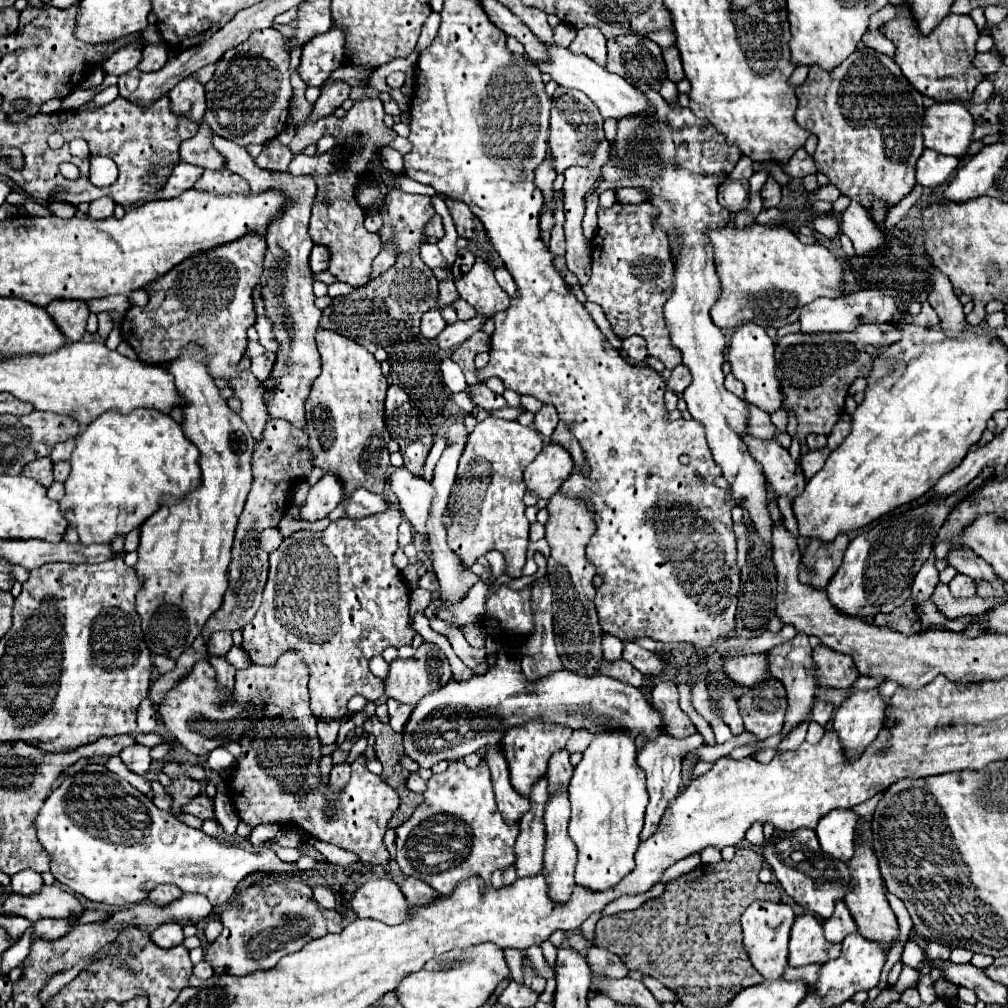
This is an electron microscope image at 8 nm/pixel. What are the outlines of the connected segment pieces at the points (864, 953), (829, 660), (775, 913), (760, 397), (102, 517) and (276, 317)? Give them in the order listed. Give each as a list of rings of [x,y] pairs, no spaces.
[[[859,933],[847,935],[843,941],[841,957],[825,963],[821,967],[817,983],[809,985],[809,991],[813,991],[817,997],[821,997],[823,1007],[837,1007],[837,1005],[849,1001],[857,991],[869,991],[879,983],[879,975],[885,965],[885,959],[887,959],[885,955],[887,955],[887,951],[879,943],[867,941]]]
[[[827,647],[813,649],[813,661],[817,687],[849,689],[859,677],[859,671],[857,667],[853,667],[853,659],[849,655],[829,651]]]
[[[755,901],[749,905],[741,917],[743,925],[743,945],[753,963],[753,967],[767,979],[779,979],[787,967],[787,943],[789,931],[793,925],[793,909],[783,903],[769,903],[769,901]]]
[[[747,323],[735,329],[733,337],[731,337],[731,345],[729,345],[729,353],[727,353],[727,361],[731,363],[731,371],[733,375],[745,385],[745,401],[749,405],[759,407],[761,411],[767,411],[769,415],[783,409],[783,395],[781,395],[781,385],[777,381],[775,375],[775,357],[773,357],[773,341],[767,337],[765,329],[755,325],[755,323]]]
[[[135,409],[133,413],[127,413],[127,415],[123,415],[123,413],[103,413],[97,421],[93,421],[91,425],[87,425],[87,429],[77,437],[77,447],[75,447],[75,451],[73,451],[73,455],[71,455],[71,475],[69,475],[69,479],[65,481],[65,491],[67,491],[67,493],[65,493],[65,497],[61,499],[61,503],[59,503],[59,505],[61,505],[61,511],[63,511],[65,519],[77,529],[81,543],[85,543],[85,545],[111,543],[115,537],[127,535],[127,533],[131,533],[133,529],[137,529],[139,525],[143,525],[143,523],[161,507],[161,497],[163,497],[163,495],[173,495],[173,497],[177,497],[177,499],[189,495],[189,491],[191,491],[193,487],[197,487],[197,483],[201,483],[201,471],[199,471],[197,459],[199,459],[197,447],[183,435],[181,427],[179,427],[169,415],[165,415],[165,413],[161,413],[161,411],[155,411],[155,409]]]
[[[213,137],[213,145],[217,151],[227,159],[227,169],[231,173],[241,175],[249,181],[251,191],[285,191],[289,195],[289,207],[285,207],[285,215],[281,219],[273,219],[269,225],[269,231],[265,233],[267,239],[267,257],[265,267],[261,275],[263,285],[263,301],[265,301],[265,315],[273,321],[275,339],[281,345],[281,353],[277,355],[277,363],[273,367],[273,373],[269,381],[265,383],[265,405],[273,419],[285,419],[293,423],[295,427],[305,427],[305,401],[309,397],[313,381],[321,373],[319,363],[319,351],[315,345],[315,331],[319,327],[321,309],[315,307],[315,295],[313,295],[313,271],[309,267],[309,255],[313,249],[313,241],[307,233],[311,207],[315,201],[315,179],[309,175],[295,177],[291,173],[277,173],[277,171],[265,171],[255,169],[255,161],[251,155],[239,147],[237,143]]]

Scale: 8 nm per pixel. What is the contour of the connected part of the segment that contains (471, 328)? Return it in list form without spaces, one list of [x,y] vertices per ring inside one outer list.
[[[475,315],[469,321],[457,321],[455,325],[447,325],[441,335],[437,335],[437,345],[441,349],[453,349],[459,347],[465,339],[469,339],[473,333],[477,333],[481,329],[481,325],[485,323],[487,317],[483,315]]]

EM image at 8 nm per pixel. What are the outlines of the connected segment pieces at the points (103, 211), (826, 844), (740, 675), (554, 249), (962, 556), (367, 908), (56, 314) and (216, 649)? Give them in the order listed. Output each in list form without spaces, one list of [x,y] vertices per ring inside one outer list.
[[[101,197],[101,199],[97,199],[97,201],[91,203],[91,209],[89,209],[87,215],[89,215],[91,219],[107,219],[107,217],[113,215],[113,209],[115,209],[113,199]]]
[[[833,809],[817,825],[821,849],[839,861],[849,861],[855,851],[855,829],[859,815],[853,809]]]
[[[745,655],[745,657],[733,657],[725,661],[725,673],[739,685],[753,687],[755,683],[765,679],[767,671],[767,659],[765,655]]]
[[[555,211],[555,227],[551,231],[551,241],[549,241],[549,251],[555,255],[563,255],[565,253],[565,235],[563,235],[563,211]]]
[[[969,547],[953,549],[953,551],[947,553],[945,559],[949,561],[951,567],[957,569],[957,573],[969,575],[971,579],[987,579],[987,581],[997,579],[997,575],[993,573],[991,565],[985,559],[981,559],[979,555],[975,555]]]
[[[371,879],[351,897],[359,919],[377,919],[387,925],[401,925],[409,917],[409,901],[391,879]]]
[[[53,301],[45,307],[45,311],[49,313],[49,317],[53,317],[53,321],[57,323],[57,327],[63,331],[65,339],[75,343],[83,339],[85,333],[85,325],[87,325],[87,317],[89,317],[89,309],[85,301]]]
[[[217,631],[211,635],[209,639],[209,655],[227,655],[227,651],[233,647],[233,641],[231,641],[231,633],[229,631]]]

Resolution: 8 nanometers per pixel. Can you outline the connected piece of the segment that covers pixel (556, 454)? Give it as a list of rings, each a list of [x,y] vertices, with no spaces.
[[[549,443],[541,449],[531,465],[525,469],[527,491],[541,499],[549,499],[561,487],[561,483],[571,475],[573,459],[569,451],[557,443]]]

